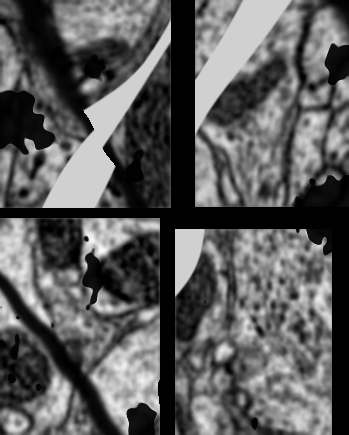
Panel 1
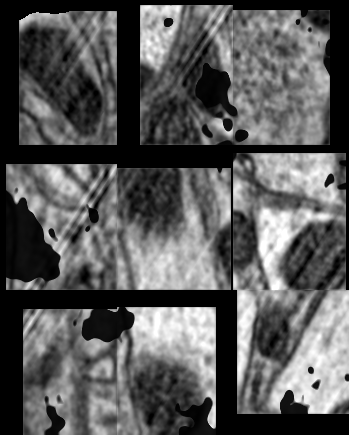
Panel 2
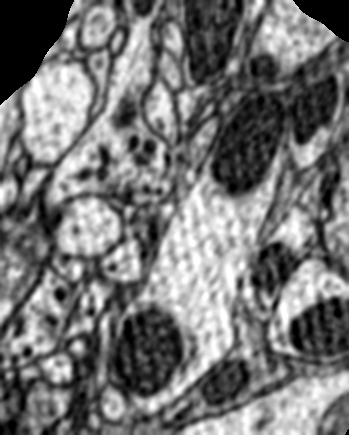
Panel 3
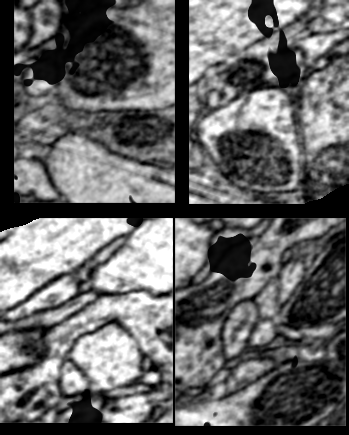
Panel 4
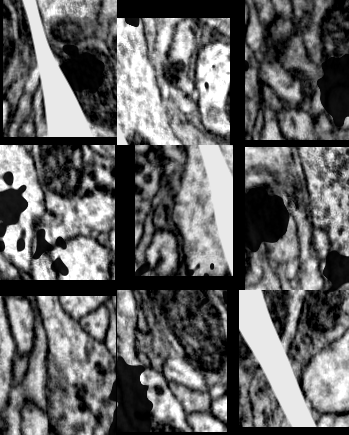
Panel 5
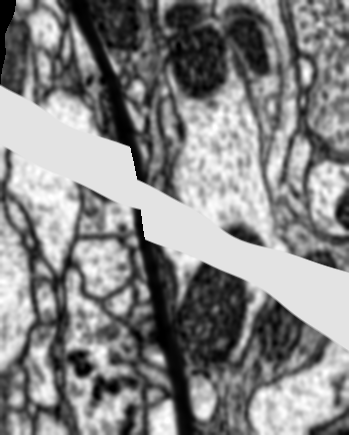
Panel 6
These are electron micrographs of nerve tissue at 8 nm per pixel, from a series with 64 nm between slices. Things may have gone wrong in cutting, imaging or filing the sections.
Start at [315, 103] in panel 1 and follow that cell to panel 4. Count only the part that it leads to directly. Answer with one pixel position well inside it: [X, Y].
[72, 381]

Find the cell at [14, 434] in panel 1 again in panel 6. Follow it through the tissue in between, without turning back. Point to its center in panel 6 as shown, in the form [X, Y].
[201, 398]

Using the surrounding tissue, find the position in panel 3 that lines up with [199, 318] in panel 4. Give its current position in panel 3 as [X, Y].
[129, 135]

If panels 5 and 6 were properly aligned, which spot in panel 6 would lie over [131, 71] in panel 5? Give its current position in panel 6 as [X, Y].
[241, 173]

